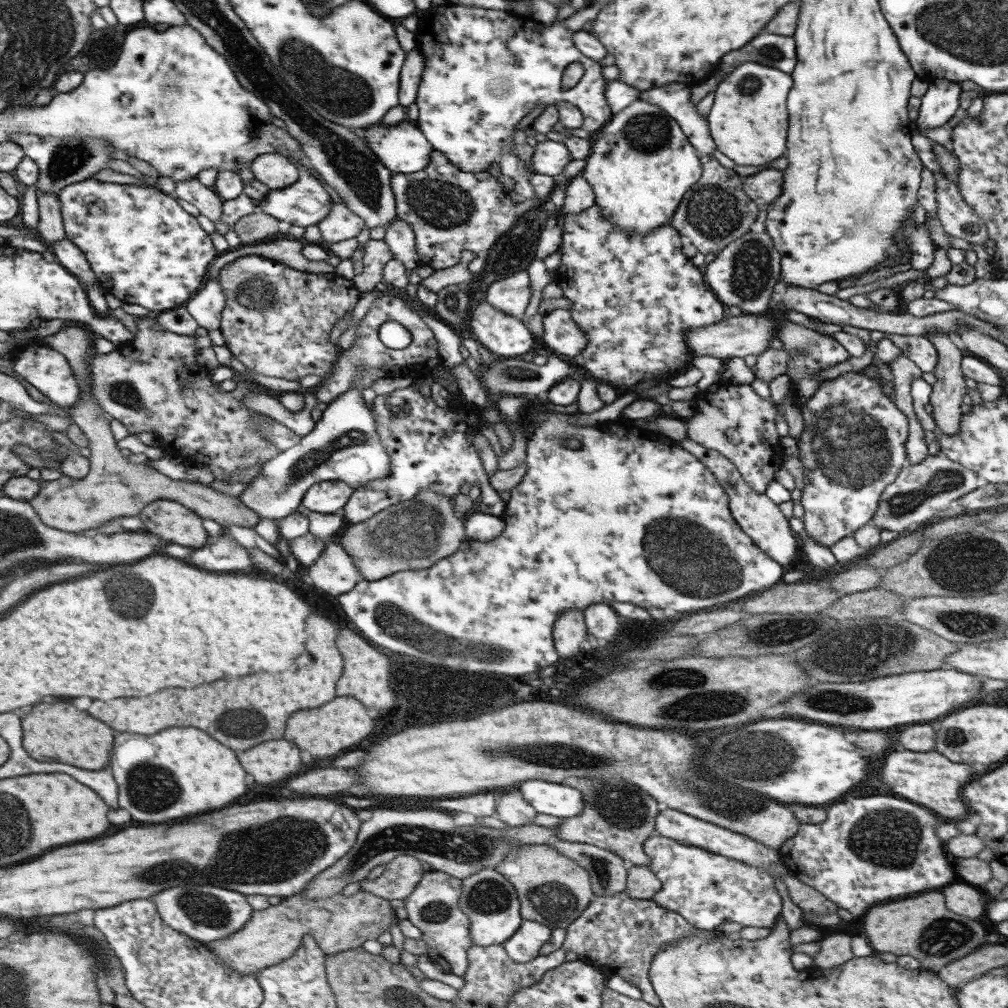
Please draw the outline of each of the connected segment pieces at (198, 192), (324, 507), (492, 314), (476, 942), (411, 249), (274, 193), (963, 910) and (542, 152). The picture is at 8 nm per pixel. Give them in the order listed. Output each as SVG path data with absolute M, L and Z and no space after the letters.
M195 177L175 182L174 187L172 192L174 198L181 198L181 200L193 204L199 214L211 220L221 233L226 230L222 225L218 225L221 222L223 200L216 195L211 187L201 185Z
M322 481L302 494L301 506L318 513L341 512L352 489L342 481Z
M484 300L472 309L468 332L488 352L509 359L529 352L533 344L533 334L520 319L494 309Z
M494 868L477 870L470 877L462 878L461 894L457 908L469 919L469 939L474 946L502 945L513 936L521 924L519 901L513 885Z
M394 218L393 222L384 227L384 232L383 242L388 246L392 259L401 262L409 270L417 267L414 234L407 223Z
M288 159L289 163L292 163L299 172L297 180L284 189L268 189L267 194L260 201L255 201L256 210L257 212L264 212L281 222L295 224L295 226L304 227L317 224L327 216L333 202L325 191L324 186L317 182L317 179L312 174L309 174L309 171L304 166L301 166L296 160Z
M951 884L951 886L943 888L943 896L945 896L947 910L951 910L953 914L961 914L967 918L975 918L975 916L983 914L983 904L979 900L979 892L971 886Z
M547 139L533 147L530 164L532 172L552 177L561 174L562 168L570 160L568 150L562 142Z

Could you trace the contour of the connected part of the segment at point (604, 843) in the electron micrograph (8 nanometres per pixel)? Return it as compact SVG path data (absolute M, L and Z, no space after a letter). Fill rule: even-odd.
M569 777L562 784L578 790L583 802L579 814L562 818L559 826L551 828L558 840L589 843L616 854L629 864L648 866L649 858L645 856L642 842L654 834L654 818L658 811L653 797L619 777Z

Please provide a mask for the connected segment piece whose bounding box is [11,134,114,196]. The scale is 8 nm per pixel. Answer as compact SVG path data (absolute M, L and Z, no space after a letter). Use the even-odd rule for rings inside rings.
M12 134L11 141L17 143L31 160L38 166L38 179L33 188L39 191L55 195L64 187L74 182L89 179L98 170L107 167L110 160L109 154L114 149L110 142L100 138L53 138L41 137L37 134Z

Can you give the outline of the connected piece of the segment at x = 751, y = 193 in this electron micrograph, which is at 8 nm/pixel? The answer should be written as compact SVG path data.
M767 168L742 177L744 193L756 204L758 210L766 210L782 193L782 172Z

